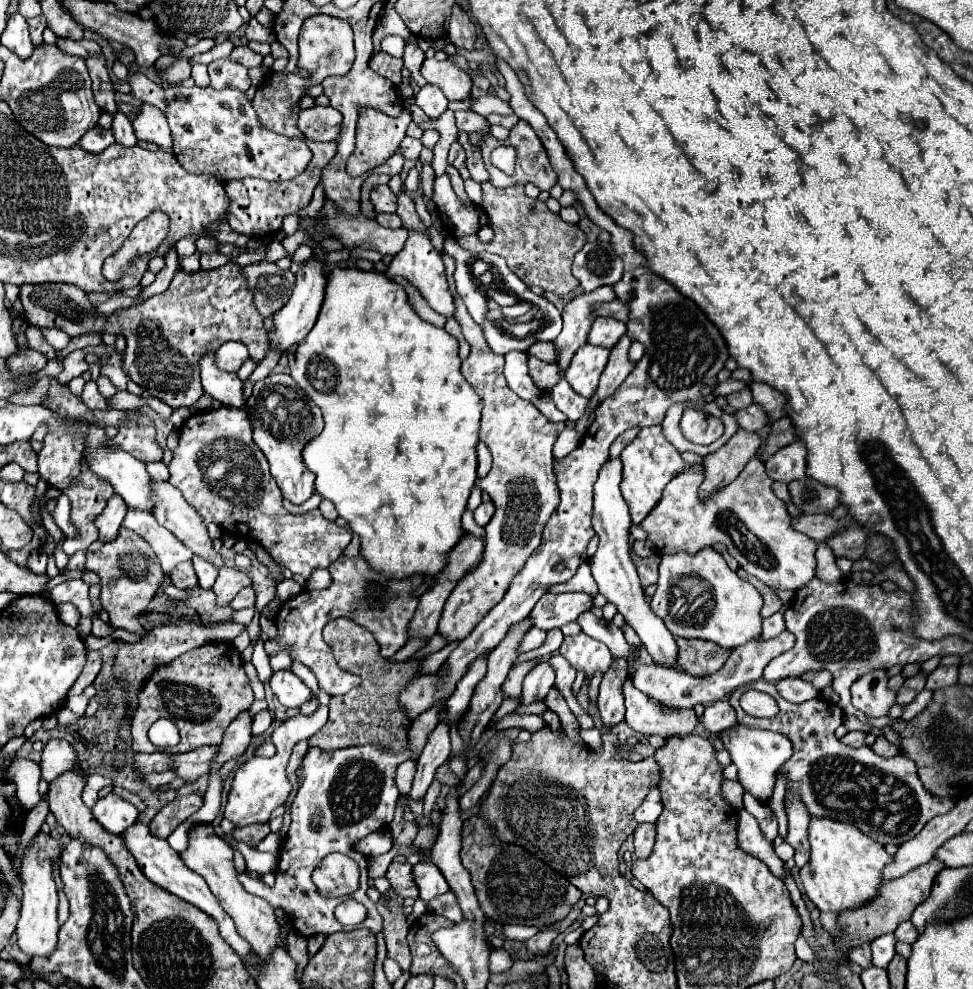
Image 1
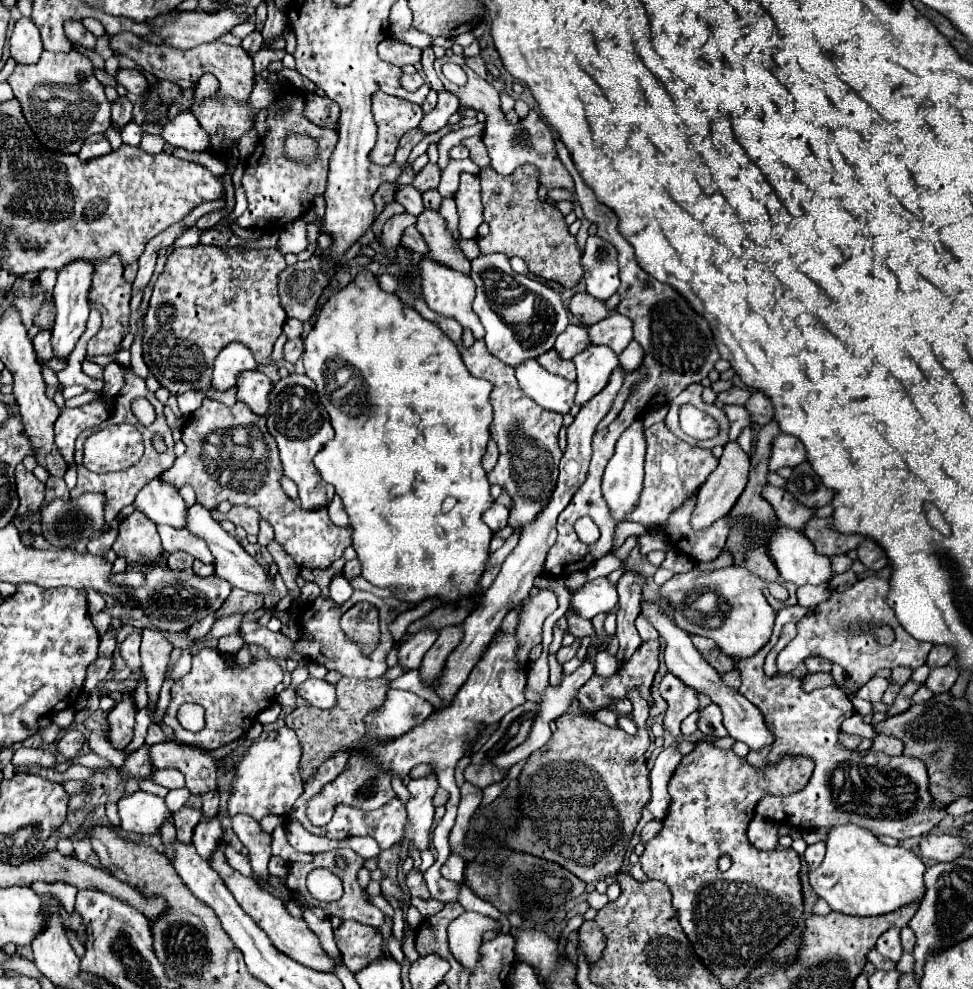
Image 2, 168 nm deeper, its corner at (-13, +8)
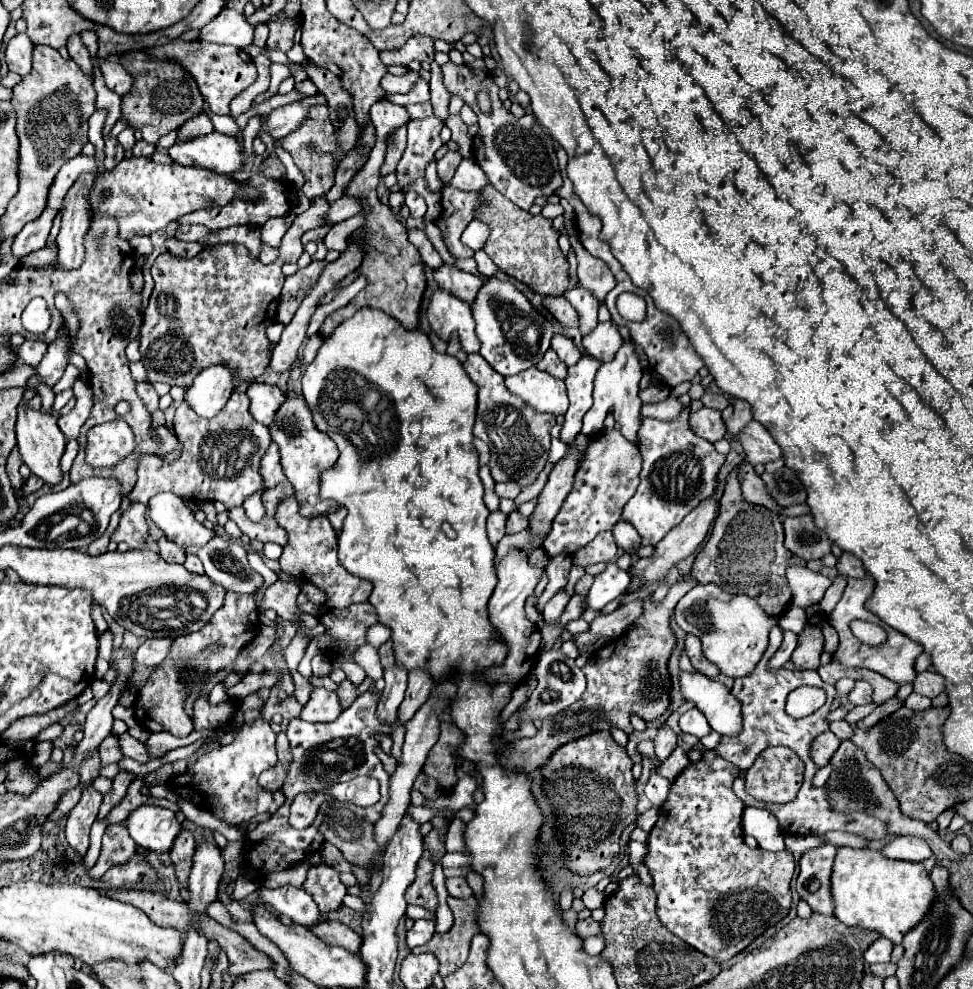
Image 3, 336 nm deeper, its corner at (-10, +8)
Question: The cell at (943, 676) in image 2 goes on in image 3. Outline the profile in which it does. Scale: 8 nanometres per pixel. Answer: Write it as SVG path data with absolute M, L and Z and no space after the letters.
M925 670L925 672L917 674L917 678L913 682L913 690L927 698L935 698L945 690L945 682L943 682L941 674L937 674L935 670Z

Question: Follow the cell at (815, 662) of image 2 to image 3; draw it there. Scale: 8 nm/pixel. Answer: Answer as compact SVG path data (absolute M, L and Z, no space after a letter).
M807 624L805 630L797 636L797 648L791 656L791 662L797 670L817 670L819 668L819 656L823 652L823 634Z

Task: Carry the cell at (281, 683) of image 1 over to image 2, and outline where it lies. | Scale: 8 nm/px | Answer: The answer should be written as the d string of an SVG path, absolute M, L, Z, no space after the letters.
M308 678L298 686L298 696L302 696L310 706L320 708L320 710L330 710L336 704L336 692L334 686L328 684L326 680L316 680Z

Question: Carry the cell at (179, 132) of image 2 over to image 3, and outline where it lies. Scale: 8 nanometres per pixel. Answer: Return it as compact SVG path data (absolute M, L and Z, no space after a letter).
M219 132L177 140L167 152L177 164L199 166L217 174L235 174L245 162L239 142Z

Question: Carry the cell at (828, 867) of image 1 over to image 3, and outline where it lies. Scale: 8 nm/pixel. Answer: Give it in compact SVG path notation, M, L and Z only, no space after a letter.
M841 846L837 850L837 856L833 862L833 878L831 878L833 912L835 912L835 918L839 918L847 926L877 930L881 936L889 938L893 944L899 944L901 938L927 914L933 902L933 894L935 894L935 888L929 878L929 872L919 862L889 860L887 856L881 856L879 850L873 850L873 848L857 850L857 848Z

